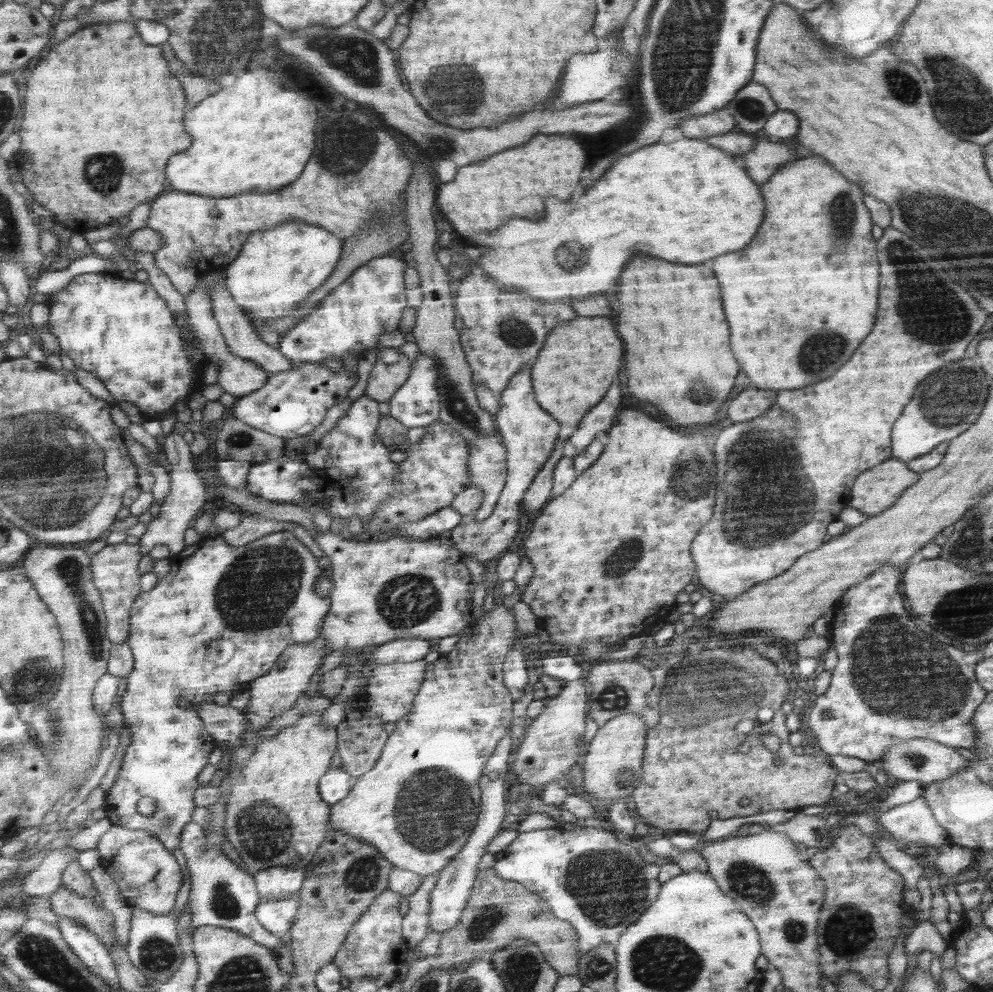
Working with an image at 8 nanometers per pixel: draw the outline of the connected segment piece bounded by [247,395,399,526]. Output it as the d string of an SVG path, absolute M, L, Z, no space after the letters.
M362 395L352 403L345 417L340 418L338 424L319 440L315 452L283 455L270 461L252 464L247 476L247 489L256 496L277 503L297 504L307 508L312 515L321 508L327 508L332 518L344 520L359 516L363 526L367 526L369 520L375 516L375 508L389 497L387 494L391 494L393 478L399 474L399 464L390 458L390 450L378 438L378 421L380 421L378 401Z

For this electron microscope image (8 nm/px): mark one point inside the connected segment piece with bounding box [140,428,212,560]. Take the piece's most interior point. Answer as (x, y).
(187, 496)

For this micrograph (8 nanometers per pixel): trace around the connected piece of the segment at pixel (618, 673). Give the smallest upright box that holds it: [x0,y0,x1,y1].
[584,659,660,727]

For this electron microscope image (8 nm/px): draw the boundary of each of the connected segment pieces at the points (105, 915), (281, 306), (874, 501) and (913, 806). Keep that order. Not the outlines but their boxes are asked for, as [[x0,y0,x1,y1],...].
[[51,882,118,948],[226,221,343,319],[848,456,919,517],[877,797,948,847]]

